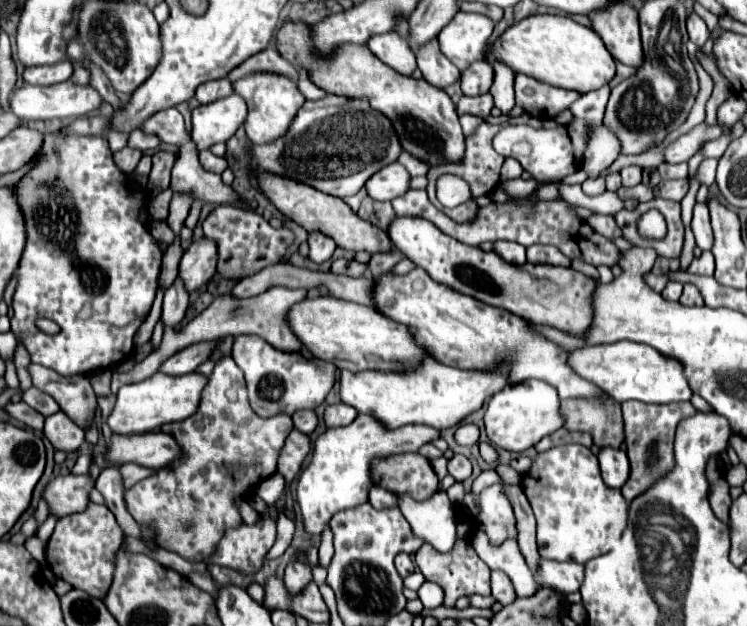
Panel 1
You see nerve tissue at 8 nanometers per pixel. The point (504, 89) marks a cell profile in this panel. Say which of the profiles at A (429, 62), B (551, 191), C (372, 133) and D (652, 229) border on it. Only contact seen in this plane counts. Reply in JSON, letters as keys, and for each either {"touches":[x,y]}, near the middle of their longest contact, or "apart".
{"A":"apart","B":"apart","C":"apart","D":"apart"}

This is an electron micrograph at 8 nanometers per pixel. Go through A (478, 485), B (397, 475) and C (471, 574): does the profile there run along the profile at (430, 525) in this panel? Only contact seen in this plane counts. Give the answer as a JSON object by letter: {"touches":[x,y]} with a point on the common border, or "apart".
{"A":"apart","B":{"touches":[417,500]},"C":{"touches":[456,534]}}

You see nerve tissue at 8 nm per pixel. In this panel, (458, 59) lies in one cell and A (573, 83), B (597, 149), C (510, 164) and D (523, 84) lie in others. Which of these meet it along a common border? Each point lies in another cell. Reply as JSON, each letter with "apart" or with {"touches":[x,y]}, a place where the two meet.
{"A":{"touches":[483,51]},"B":"apart","C":"apart","D":"apart"}

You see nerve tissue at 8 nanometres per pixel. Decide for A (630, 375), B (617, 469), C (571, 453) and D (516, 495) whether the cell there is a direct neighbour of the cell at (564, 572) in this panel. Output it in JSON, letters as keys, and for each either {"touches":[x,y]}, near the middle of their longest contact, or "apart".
{"A":"apart","B":"apart","C":{"touches":[563,561]},"D":{"touches":[538,566]}}

